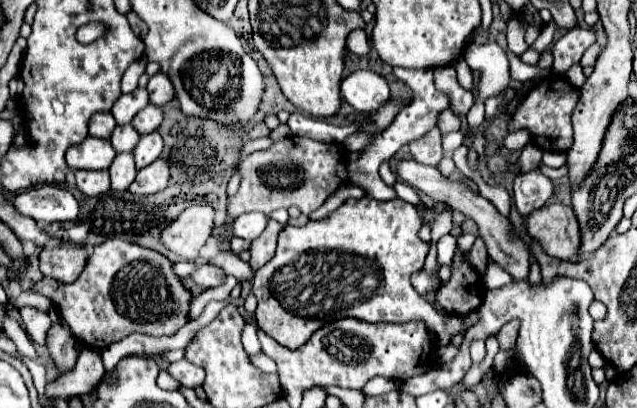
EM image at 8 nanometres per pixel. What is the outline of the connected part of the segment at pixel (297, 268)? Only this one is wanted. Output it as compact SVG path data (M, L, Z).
M364 196L360 200L348 198L340 208L336 208L324 220L310 220L306 226L296 228L286 224L278 236L278 248L274 258L256 270L252 292L258 298L256 322L278 344L294 350L308 342L308 338L324 324L338 318L360 318L366 322L408 322L422 320L430 330L430 338L436 346L446 346L452 336L460 334L466 324L460 316L446 316L438 312L432 304L424 302L420 294L410 284L412 272L422 270L424 258L430 250L430 242L424 242L418 232L422 228L422 218L414 204L400 198L394 200L374 200Z

